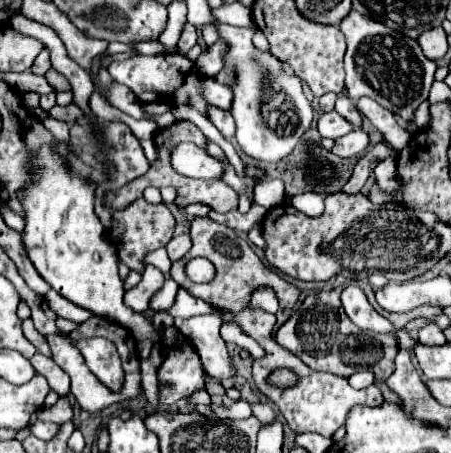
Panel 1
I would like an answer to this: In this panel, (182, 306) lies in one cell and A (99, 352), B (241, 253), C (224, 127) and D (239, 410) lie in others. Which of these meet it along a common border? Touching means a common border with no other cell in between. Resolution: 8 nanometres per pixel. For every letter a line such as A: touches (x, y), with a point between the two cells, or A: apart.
A: apart
B: touches (197, 297)
C: apart
D: apart

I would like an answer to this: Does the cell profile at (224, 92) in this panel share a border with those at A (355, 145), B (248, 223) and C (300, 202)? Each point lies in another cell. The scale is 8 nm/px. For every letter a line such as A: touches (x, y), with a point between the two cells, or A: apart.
A: apart
B: apart
C: apart

